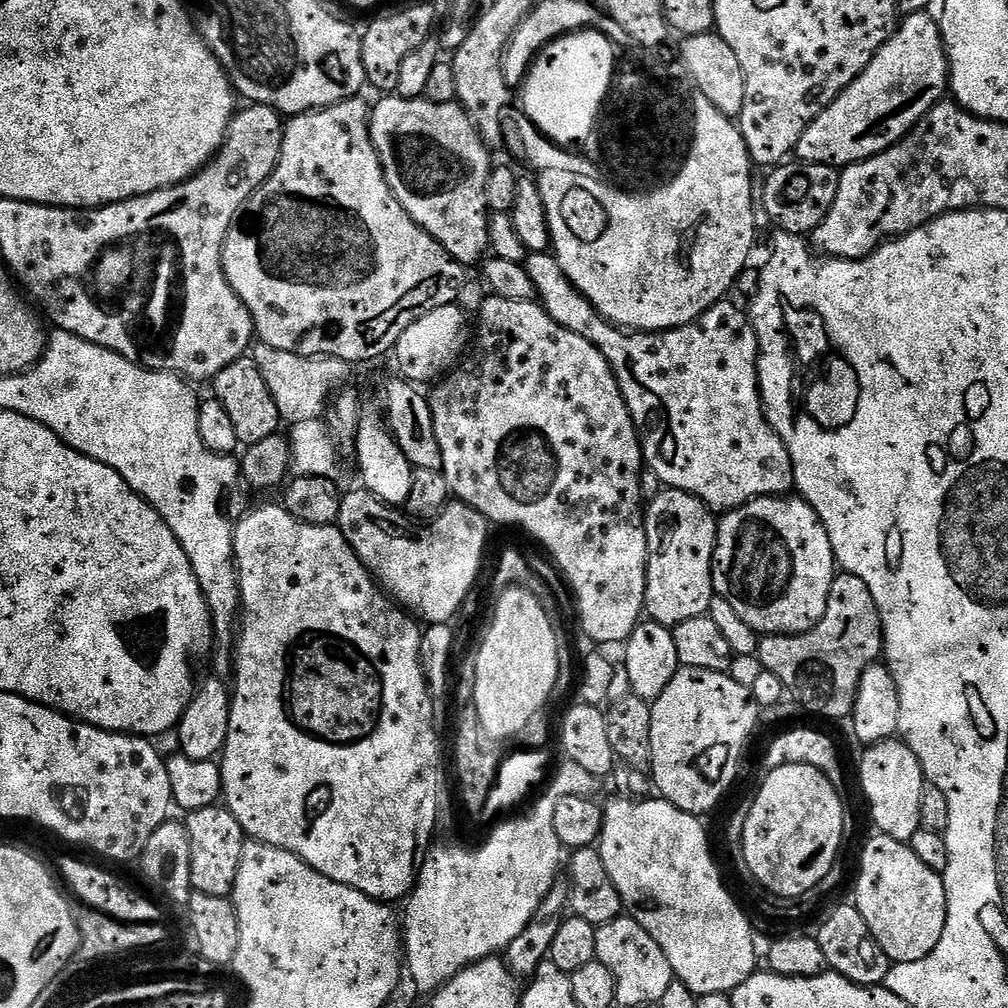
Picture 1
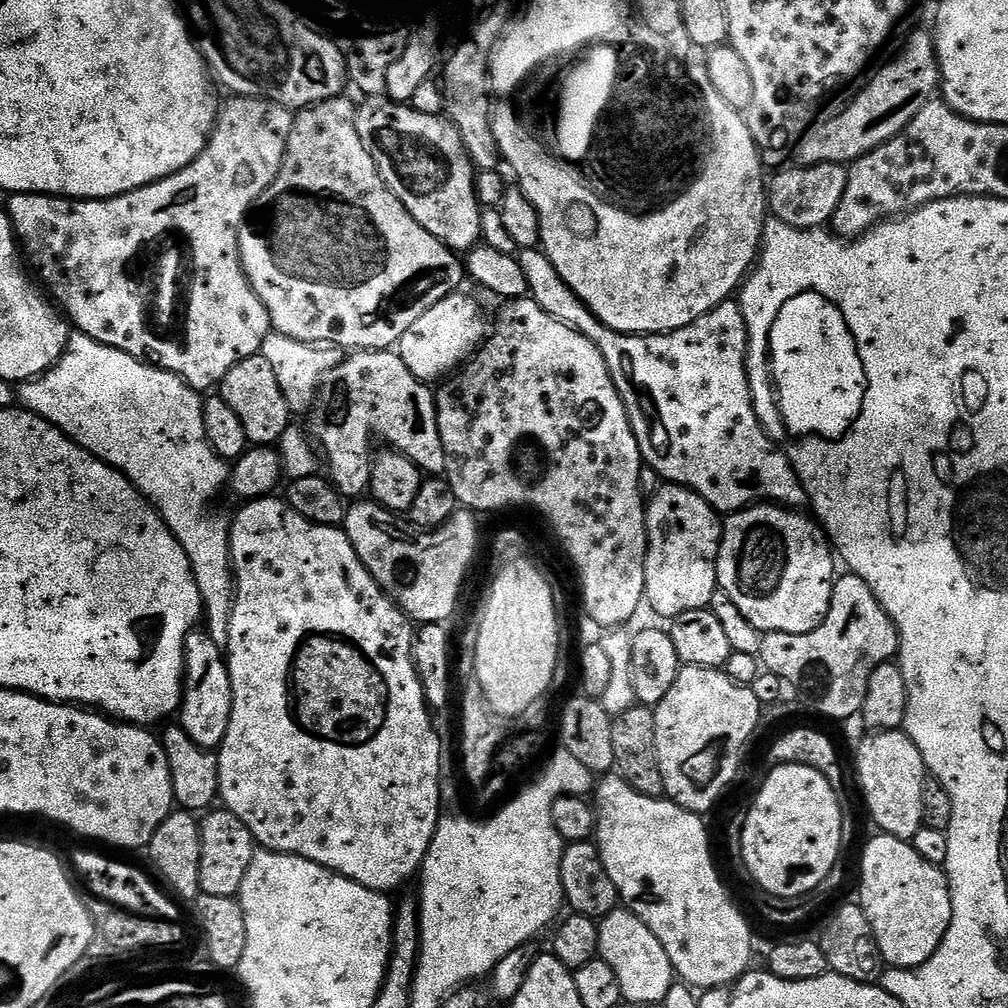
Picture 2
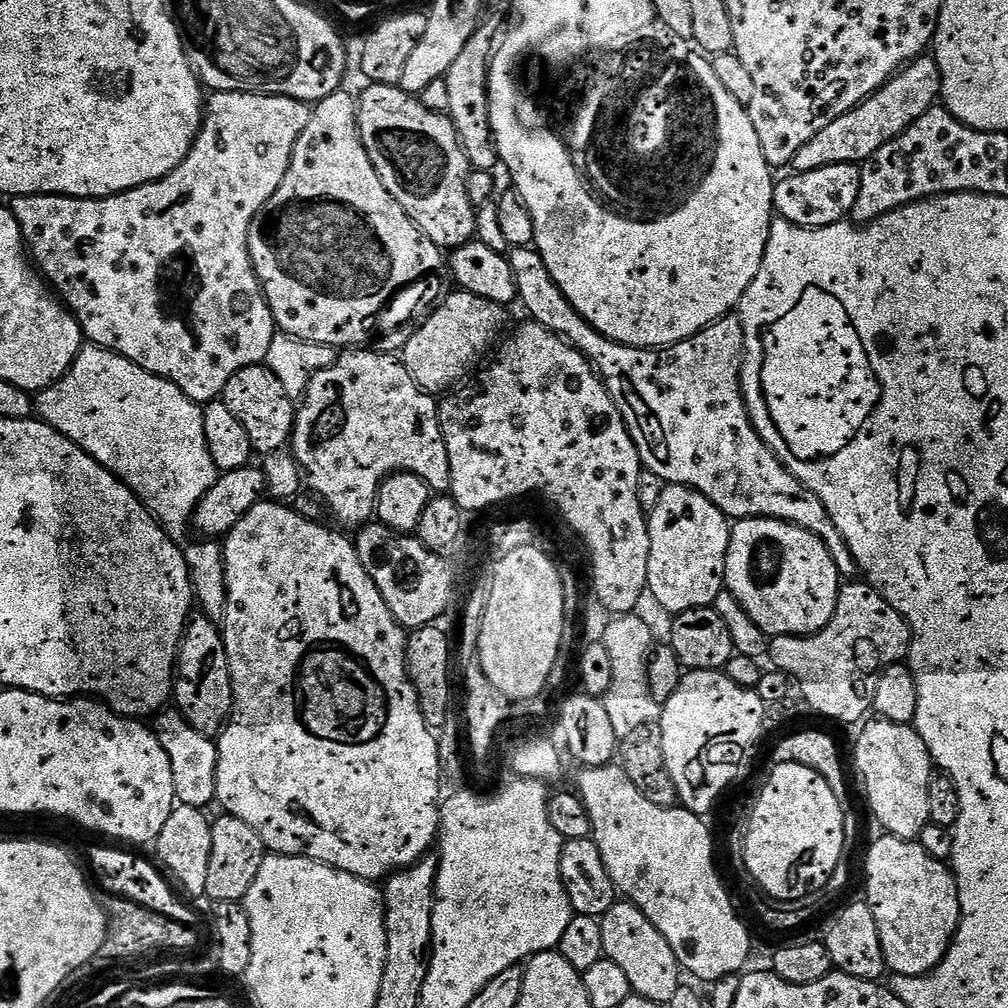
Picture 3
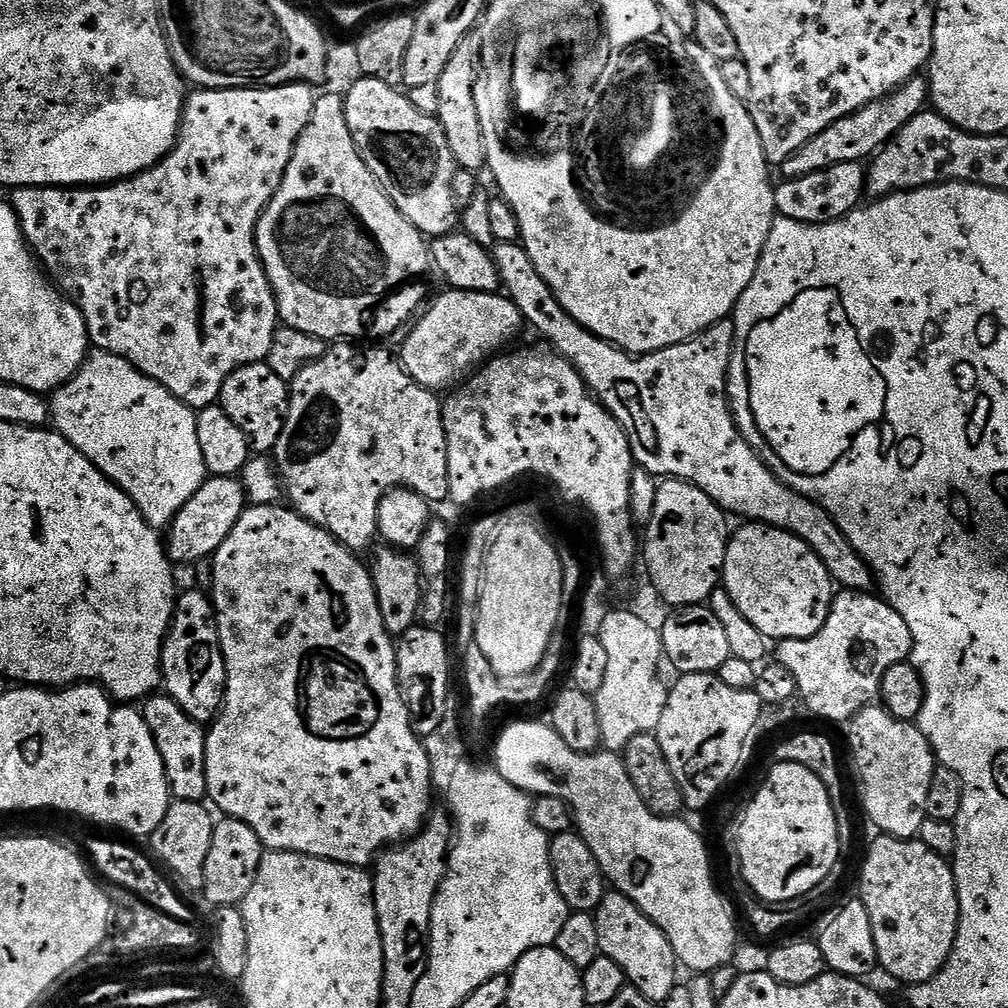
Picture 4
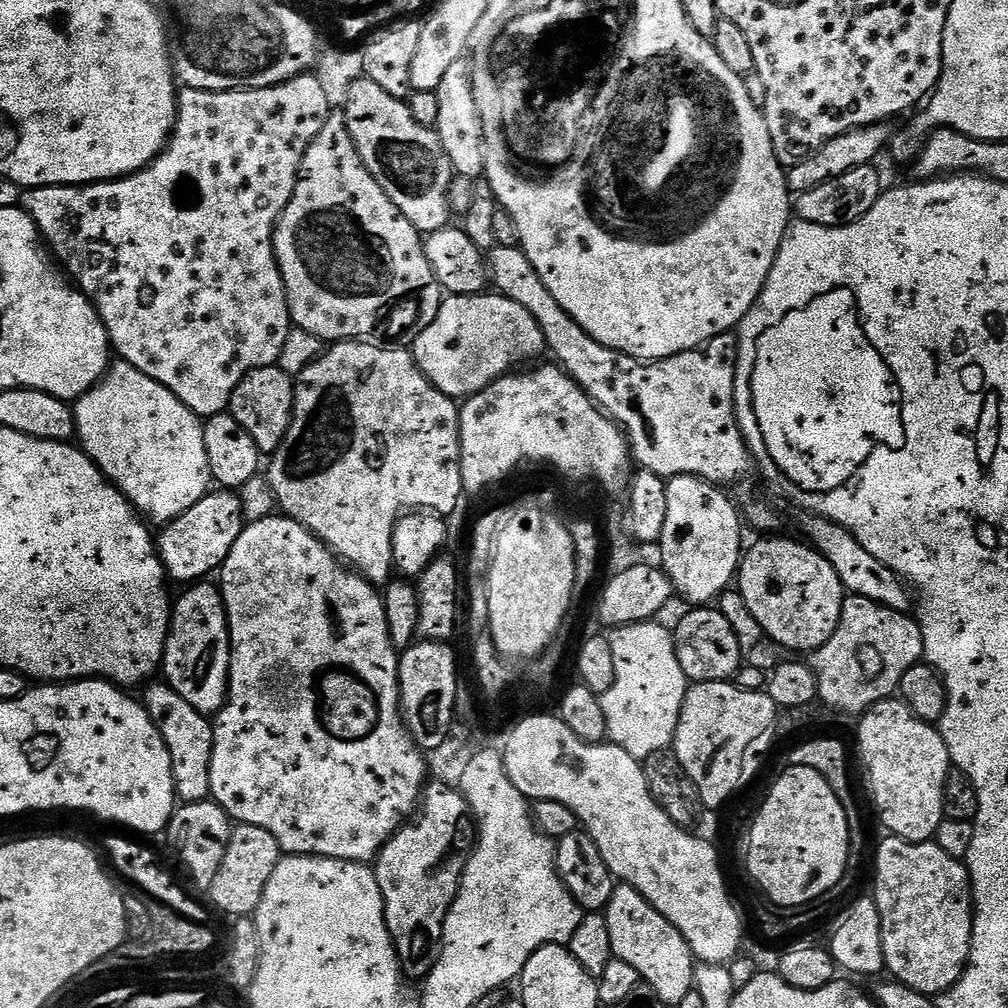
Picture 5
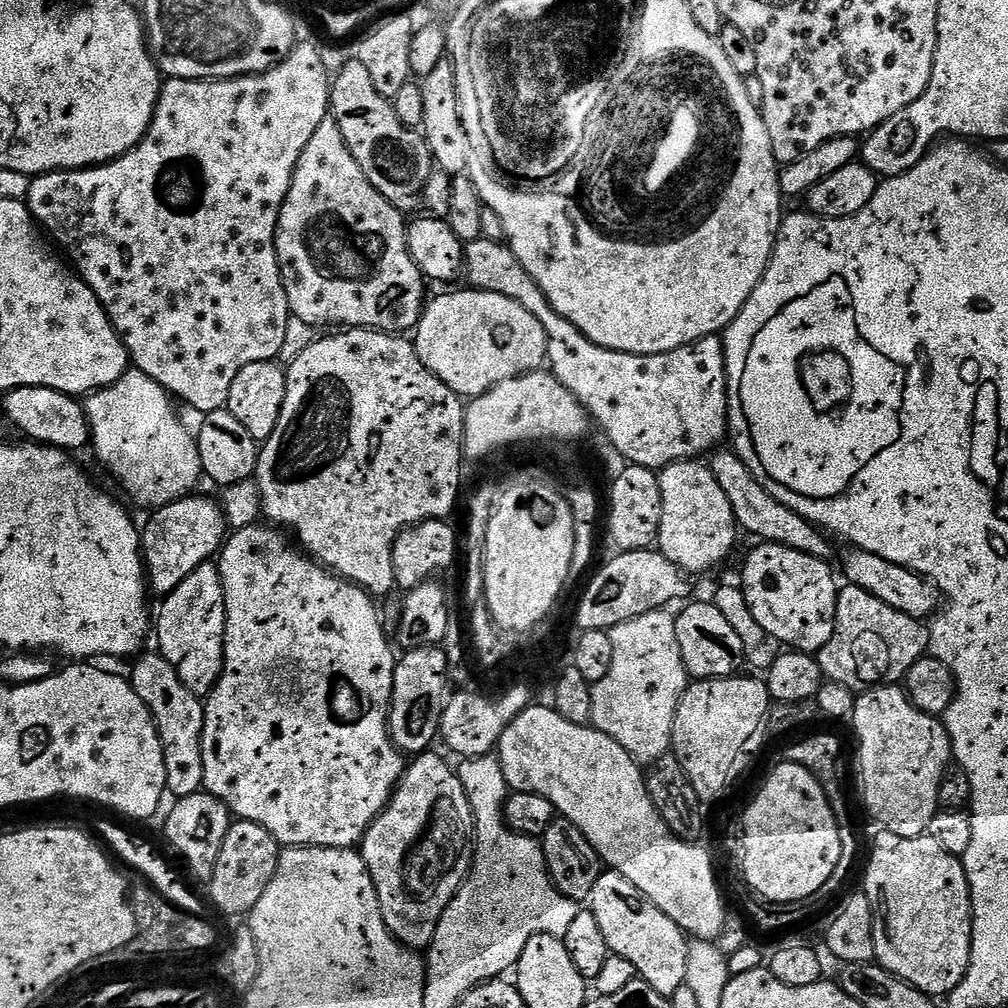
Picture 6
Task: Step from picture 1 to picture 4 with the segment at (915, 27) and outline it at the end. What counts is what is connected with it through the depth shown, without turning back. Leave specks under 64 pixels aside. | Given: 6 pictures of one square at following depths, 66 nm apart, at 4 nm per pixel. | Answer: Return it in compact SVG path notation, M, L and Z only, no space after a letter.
M917 78L909 80L902 88L896 89L882 100L875 100L872 104L858 109L851 116L834 122L822 134L818 134L802 150L795 152L782 166L783 175L787 179L802 178L806 174L821 172L835 164L845 164L851 160L864 162L873 154L880 151L893 136L899 134L902 126L910 122L919 112L925 111L930 100L930 84L927 79Z

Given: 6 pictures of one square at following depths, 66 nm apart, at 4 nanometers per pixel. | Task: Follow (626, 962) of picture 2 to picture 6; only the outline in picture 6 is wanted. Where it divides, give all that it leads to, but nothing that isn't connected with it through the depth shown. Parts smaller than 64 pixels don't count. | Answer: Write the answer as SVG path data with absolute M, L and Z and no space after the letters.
M601 871L598 886L594 888L594 894L590 901L590 911L594 914L594 918L598 918L598 926L602 930L602 935L606 937L609 953L618 958L627 958L634 965L639 979L654 986L654 990L658 990L658 994L669 998L680 988L685 987L689 937L671 918L666 918L666 914L662 914L662 910L658 910L658 906L654 906L654 902L650 902L650 898L646 898L646 894L642 894L642 890L638 890L638 886L634 886L634 882L626 882L626 878L622 878L622 874L617 872Z

